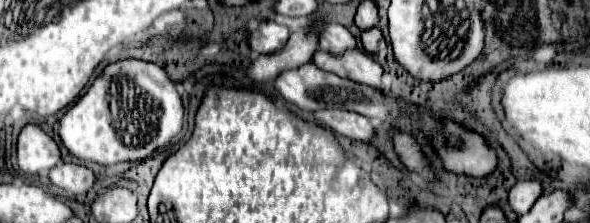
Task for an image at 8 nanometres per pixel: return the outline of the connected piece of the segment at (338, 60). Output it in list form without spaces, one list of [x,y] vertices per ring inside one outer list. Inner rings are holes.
[[[317,50],[311,58],[311,62],[315,66],[319,66],[325,72],[333,72],[341,78],[349,78],[349,80],[357,80],[369,86],[379,86],[383,90],[381,84],[381,76],[383,76],[383,68],[363,50],[345,50],[343,54],[329,54],[323,50]]]

